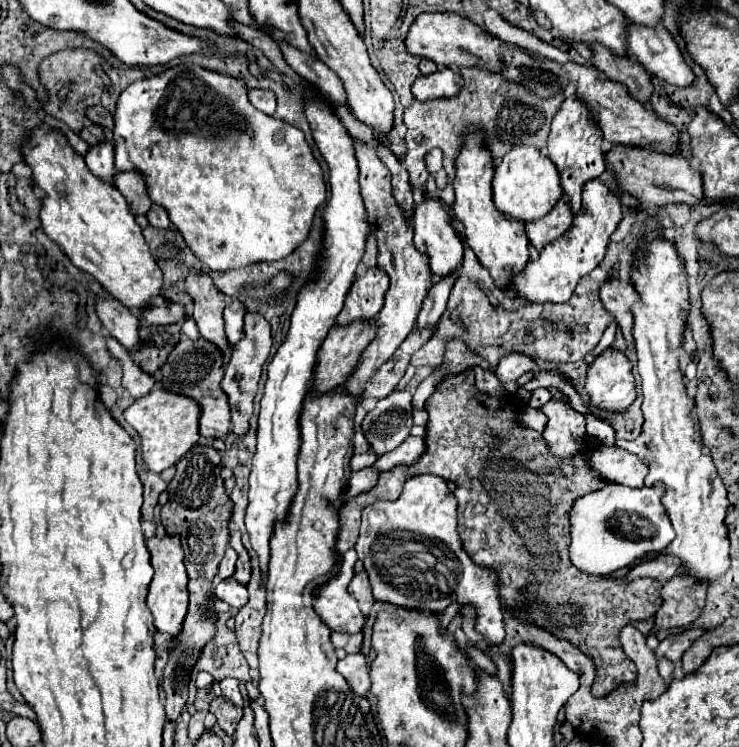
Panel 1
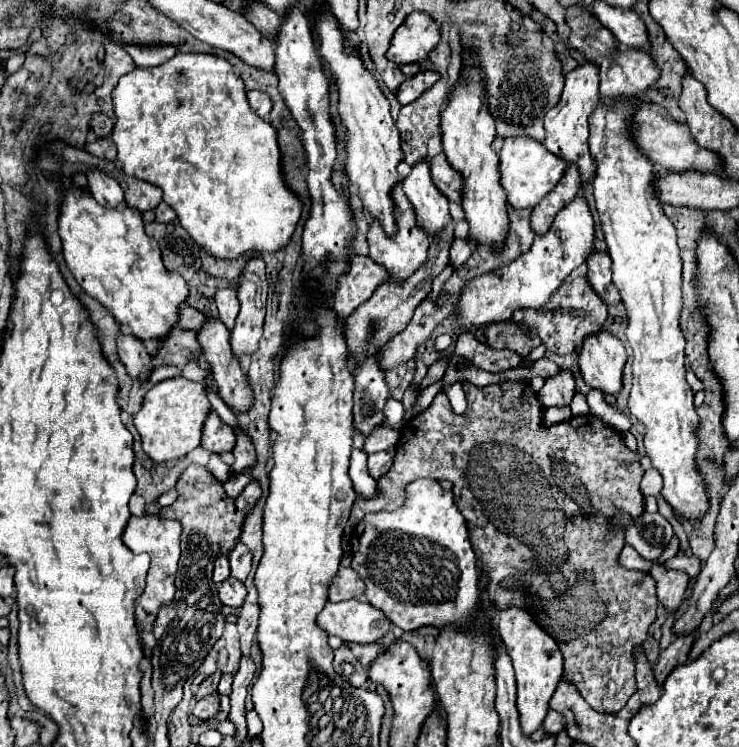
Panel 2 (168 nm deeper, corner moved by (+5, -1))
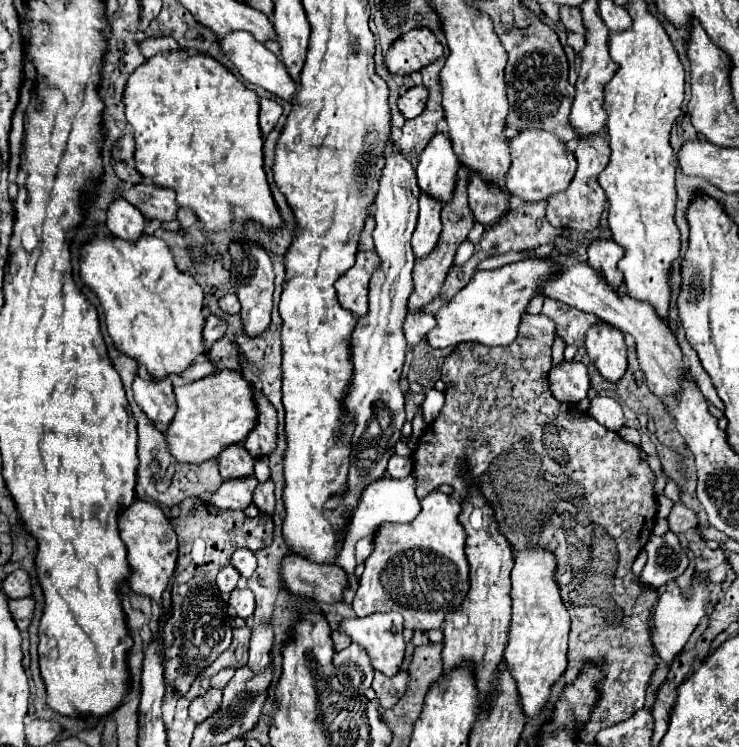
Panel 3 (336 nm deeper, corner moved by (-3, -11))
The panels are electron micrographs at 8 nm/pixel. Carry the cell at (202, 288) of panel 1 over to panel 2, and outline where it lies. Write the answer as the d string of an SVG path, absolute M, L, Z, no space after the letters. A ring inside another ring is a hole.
M209 318L205 322L205 326L199 330L199 344L203 348L203 356L209 362L211 370L213 370L213 384L217 386L217 392L221 396L221 400L237 414L241 412L249 412L253 406L253 388L247 380L247 374L241 370L239 360L235 358L231 346L229 346L229 330L225 328L225 324L221 320L213 320Z

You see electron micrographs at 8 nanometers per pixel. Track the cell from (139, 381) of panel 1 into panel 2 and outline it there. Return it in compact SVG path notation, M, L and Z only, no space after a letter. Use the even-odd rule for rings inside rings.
M161 364L161 366L157 366L157 368L153 370L153 374L151 374L151 378L147 380L147 384L153 386L153 384L157 384L157 382L161 382L161 380L167 380L167 378L173 378L173 376L179 376L179 374L181 374L181 372L179 372L175 366Z

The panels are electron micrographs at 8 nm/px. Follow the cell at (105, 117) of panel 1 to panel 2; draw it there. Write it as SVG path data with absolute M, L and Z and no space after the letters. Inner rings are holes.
M93 114L91 130L95 132L97 138L107 138L107 136L111 136L111 132L113 132L113 120L107 118L105 114Z

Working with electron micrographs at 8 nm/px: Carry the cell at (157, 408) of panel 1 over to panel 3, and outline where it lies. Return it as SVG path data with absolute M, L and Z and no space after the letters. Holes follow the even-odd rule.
M225 370L217 376L205 376L197 382L175 386L173 392L177 398L177 414L163 436L175 462L201 464L215 458L221 448L243 442L257 418L253 386L237 370Z

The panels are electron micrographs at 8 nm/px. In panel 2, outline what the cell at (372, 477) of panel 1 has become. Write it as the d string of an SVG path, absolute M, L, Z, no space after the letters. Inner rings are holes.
M387 448L383 452L369 454L369 472L371 472L371 476L373 478L385 476L393 466L393 458L395 458L395 448Z

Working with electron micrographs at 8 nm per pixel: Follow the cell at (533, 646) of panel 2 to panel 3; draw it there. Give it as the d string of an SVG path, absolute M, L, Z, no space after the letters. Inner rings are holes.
M527 548L515 556L515 568L511 572L511 640L505 650L505 662L509 674L517 682L517 692L527 718L541 714L551 698L553 684L567 670L567 632L569 612L561 602L559 586L555 582L555 556L539 548Z

